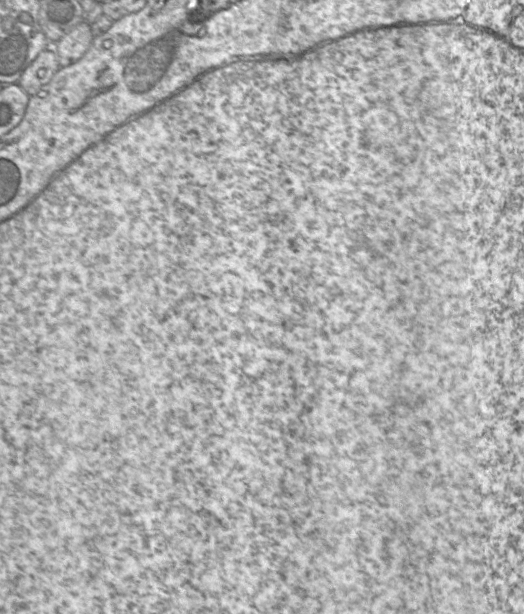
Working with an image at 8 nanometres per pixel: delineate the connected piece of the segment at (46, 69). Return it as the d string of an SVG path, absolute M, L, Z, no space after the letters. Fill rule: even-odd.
M49 45L25 68L17 83L31 96L47 84L59 68L56 52Z

